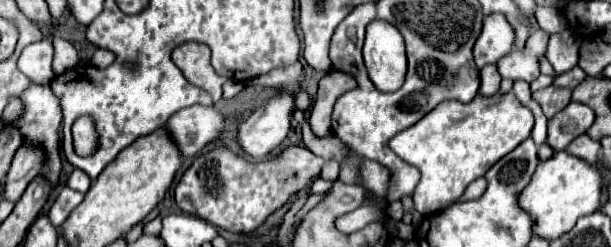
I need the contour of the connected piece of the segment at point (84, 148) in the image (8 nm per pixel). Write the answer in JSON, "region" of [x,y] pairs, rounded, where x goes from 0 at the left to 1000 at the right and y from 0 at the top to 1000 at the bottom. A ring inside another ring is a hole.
{"region":[[[131,474],[118,514],[118,547],[121,603],[128,628],[139,636],[151,619],[151,603],[157,603],[157,522],[147,474]]]}

